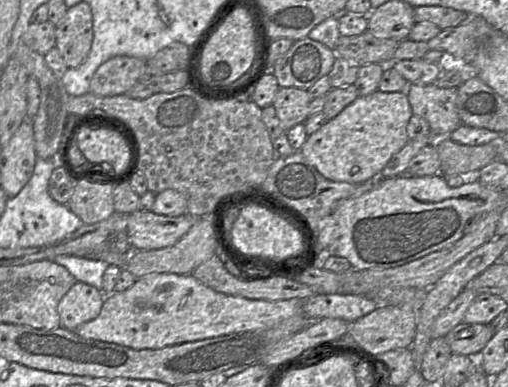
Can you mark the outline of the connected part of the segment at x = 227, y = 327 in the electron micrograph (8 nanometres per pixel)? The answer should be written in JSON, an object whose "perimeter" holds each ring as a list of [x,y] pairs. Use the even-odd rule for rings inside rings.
{"perimeter":[[[151,273],[137,278],[125,291],[106,294],[100,314],[74,331],[85,339],[135,350],[162,349],[233,333],[270,329],[301,313],[304,300],[252,300],[217,292],[191,274]]]}

